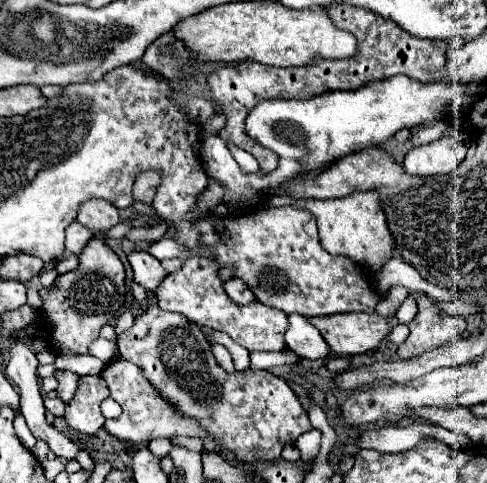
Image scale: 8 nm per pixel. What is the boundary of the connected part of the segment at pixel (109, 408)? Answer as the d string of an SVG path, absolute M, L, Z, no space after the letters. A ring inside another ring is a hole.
M107 398L107 400L101 404L101 410L103 410L103 416L105 416L105 418L119 418L119 416L121 416L121 406L119 406L113 398Z

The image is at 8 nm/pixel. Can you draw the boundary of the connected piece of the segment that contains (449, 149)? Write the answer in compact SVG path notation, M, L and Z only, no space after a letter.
M447 136L431 144L411 148L405 156L405 172L411 176L439 176L453 172L469 150L469 136Z

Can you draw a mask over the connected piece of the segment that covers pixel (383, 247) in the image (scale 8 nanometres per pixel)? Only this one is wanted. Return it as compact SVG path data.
M353 192L337 200L295 200L287 195L262 197L262 205L265 206L282 207L285 204L301 206L313 212L319 228L321 246L325 246L331 254L355 258L359 264L371 268L373 272L379 272L393 254L393 236L389 232L387 216L381 208L381 198L377 196L377 192Z

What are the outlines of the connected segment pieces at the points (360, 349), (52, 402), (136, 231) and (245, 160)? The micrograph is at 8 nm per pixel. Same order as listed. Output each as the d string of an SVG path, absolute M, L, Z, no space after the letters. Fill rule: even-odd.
M379 312L317 316L309 322L319 328L325 342L339 356L353 356L375 350L391 332L387 318Z
M45 398L45 408L53 416L59 416L59 418L65 416L65 402L61 398Z
M161 220L159 224L155 224L155 226L141 226L141 228L133 228L129 234L127 234L127 238L129 240L133 240L133 242L139 242L139 240L159 240L163 234L165 234L165 228L167 228L169 224L165 222L165 220Z
M228 142L227 146L243 172L251 173L259 170L258 162L251 154L241 150L231 142Z

